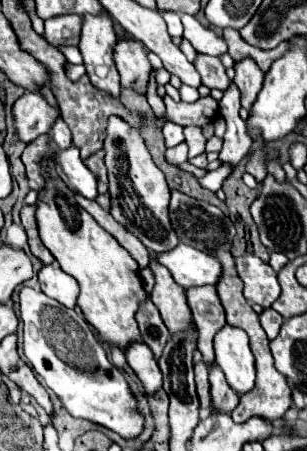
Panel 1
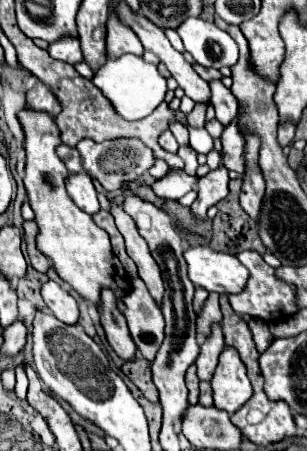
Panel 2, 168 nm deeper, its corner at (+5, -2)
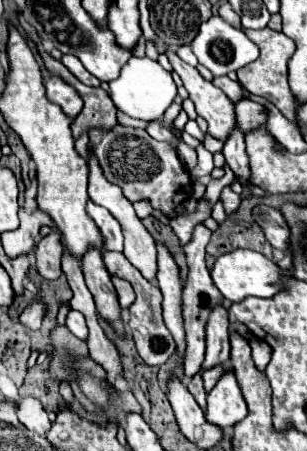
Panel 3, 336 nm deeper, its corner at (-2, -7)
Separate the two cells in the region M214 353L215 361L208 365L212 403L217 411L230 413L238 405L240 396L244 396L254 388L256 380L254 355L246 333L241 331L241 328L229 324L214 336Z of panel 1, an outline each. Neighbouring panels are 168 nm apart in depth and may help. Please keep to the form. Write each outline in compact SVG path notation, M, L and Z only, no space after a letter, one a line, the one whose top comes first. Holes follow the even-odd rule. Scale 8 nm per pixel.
M229 324L214 336L216 364L224 372L227 384L239 396L254 388L256 368L248 336Z
M214 361L208 365L212 403L217 411L230 413L239 403L240 396L227 384L224 372Z

